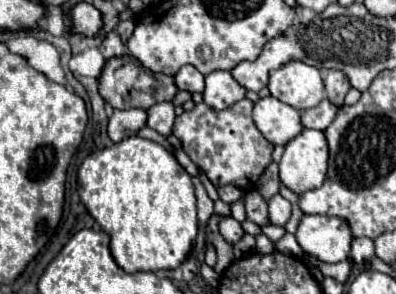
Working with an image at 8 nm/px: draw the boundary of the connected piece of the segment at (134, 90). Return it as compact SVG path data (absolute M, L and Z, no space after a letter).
M122 56L122 58L112 58L104 64L102 68L102 74L98 78L98 90L100 90L100 96L112 106L112 108L118 108L118 110L126 110L126 108L142 108L142 110L148 110L150 106L158 104L158 102L170 102L178 88L174 86L174 78L166 76L164 82L162 82L162 76L146 70L136 58L132 56Z

